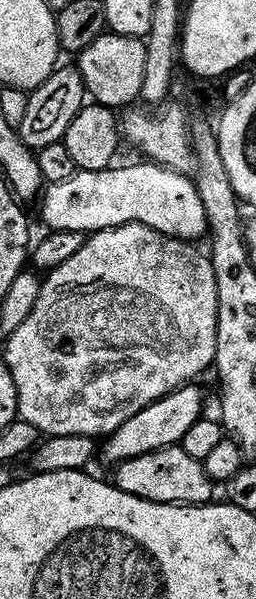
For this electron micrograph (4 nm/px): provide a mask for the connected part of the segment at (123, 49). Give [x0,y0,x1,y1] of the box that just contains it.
[75,31,147,107]

